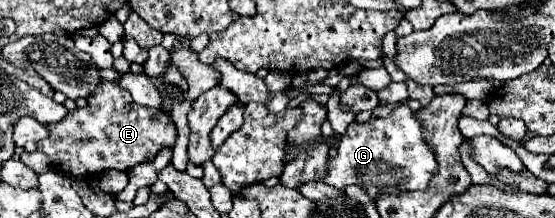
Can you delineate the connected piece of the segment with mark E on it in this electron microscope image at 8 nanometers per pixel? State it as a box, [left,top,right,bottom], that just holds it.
[38,80,176,178]

